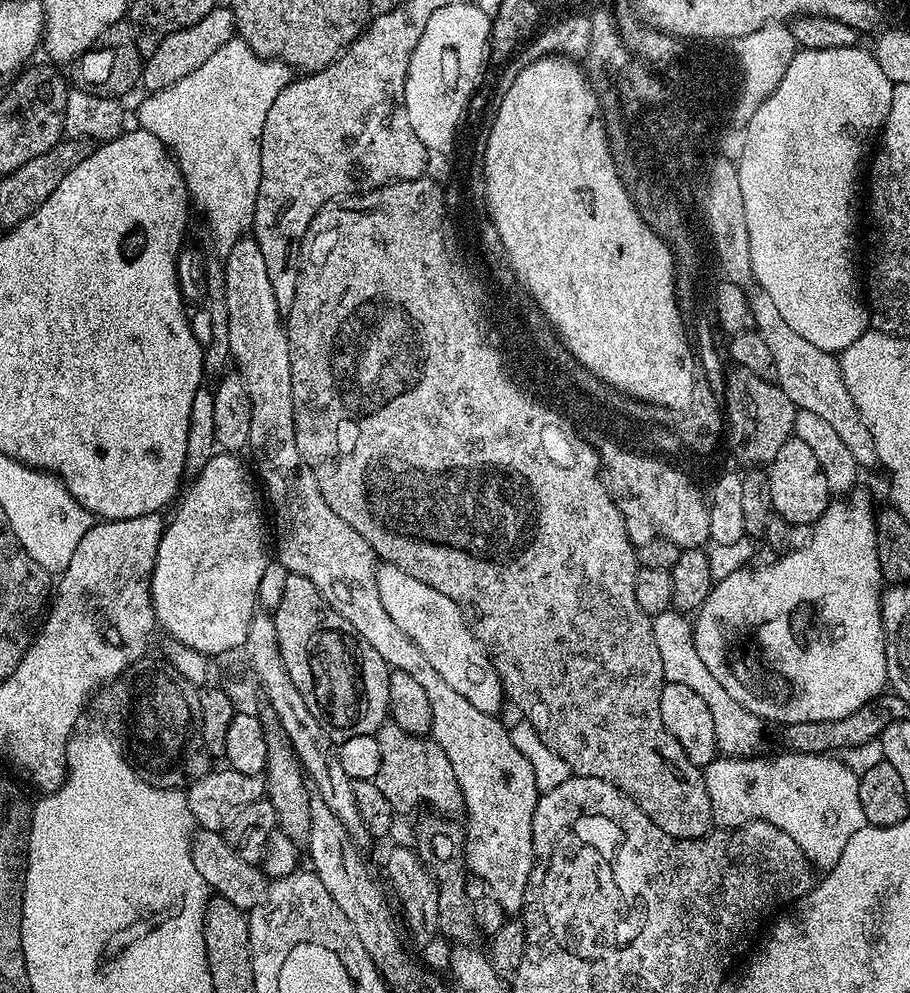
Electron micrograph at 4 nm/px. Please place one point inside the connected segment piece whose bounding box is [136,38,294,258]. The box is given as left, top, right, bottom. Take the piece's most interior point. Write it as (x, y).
(211, 122)

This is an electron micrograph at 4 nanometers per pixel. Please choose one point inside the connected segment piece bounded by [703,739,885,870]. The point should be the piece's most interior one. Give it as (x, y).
(814, 798)

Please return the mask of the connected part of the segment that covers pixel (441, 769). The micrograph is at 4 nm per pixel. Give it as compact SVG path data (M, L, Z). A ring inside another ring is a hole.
M385 722L375 737L382 753L382 766L378 766L375 782L396 813L412 812L423 804L436 804L447 794L452 767L438 741L406 734L402 726L391 722Z

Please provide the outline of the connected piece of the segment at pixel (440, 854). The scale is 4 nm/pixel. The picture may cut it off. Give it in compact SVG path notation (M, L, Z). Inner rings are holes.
M424 820L417 826L420 841L414 844L415 851L438 886L438 932L449 936L457 945L472 946L477 943L478 929L472 916L472 907L466 898L466 886L470 879L468 864L464 860L465 829L456 820Z

